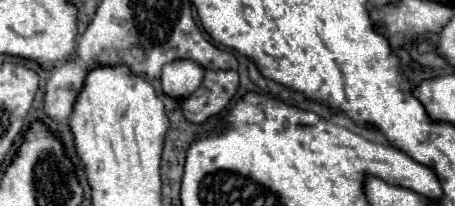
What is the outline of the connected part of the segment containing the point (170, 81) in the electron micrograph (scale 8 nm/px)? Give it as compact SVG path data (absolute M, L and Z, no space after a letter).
M175 60L163 66L161 88L169 98L181 102L191 96L195 88L199 88L199 84L203 82L203 72L205 68L199 68L199 64L195 64L193 60Z

